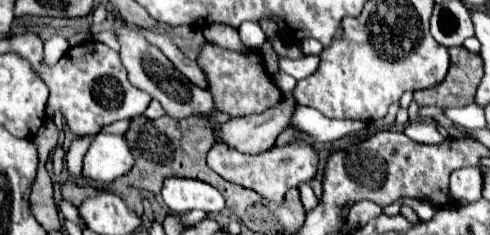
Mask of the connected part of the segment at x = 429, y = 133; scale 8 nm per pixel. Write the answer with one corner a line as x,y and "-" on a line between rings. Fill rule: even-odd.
423,123
423,125
407,125
403,131
409,139
417,141
417,143
427,143
427,145
435,145
435,143
443,143
445,137
435,129
433,123

